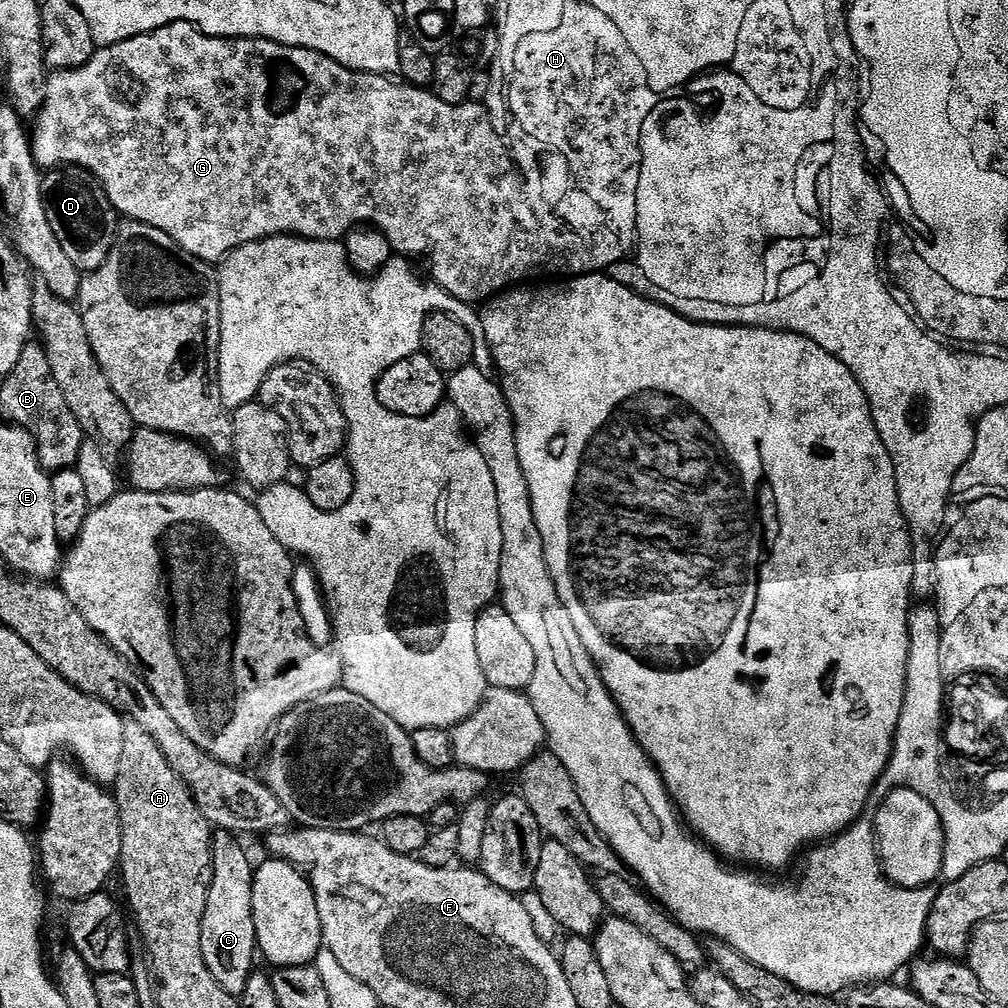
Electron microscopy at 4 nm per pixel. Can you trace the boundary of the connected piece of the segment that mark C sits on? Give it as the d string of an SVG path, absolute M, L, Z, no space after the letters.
M220 834L212 841L212 884L208 887L206 914L202 918L202 954L210 974L214 974L222 990L238 998L246 990L246 982L253 974L252 959L257 958L258 949L251 902L254 864L248 861L247 850L236 840L239 839L235 835Z

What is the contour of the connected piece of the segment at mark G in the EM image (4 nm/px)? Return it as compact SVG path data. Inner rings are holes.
M174 22L126 42L100 48L92 55L90 62L86 62L86 66L51 73L44 91L44 104L34 117L36 129L33 127L30 135L32 153L41 170L59 170L71 166L91 172L93 178L104 187L104 193L121 217L162 230L162 234L170 237L183 252L197 256L200 260L223 261L234 249L255 240L264 240L267 236L287 234L305 240L340 240L353 229L371 226L387 238L393 253L404 258L421 256L432 271L431 279L441 290L449 292L463 304L473 306L513 286L523 285L525 281L590 276L615 269L616 248L619 244L621 258L624 259L624 252L630 252L624 245L632 230L628 212L619 211L616 220L604 220L604 212L588 208L588 204L584 204L584 196L580 196L580 192L568 184L568 172L564 172L564 160L560 160L560 156L556 156L556 160L547 154L542 154L541 160L532 160L532 156L528 156L528 160L524 160L524 168L516 168L512 152L504 152L504 148L500 148L500 140L496 140L492 121L485 105L483 108L475 102L442 102L442 98L438 98L429 89L414 88L396 78L355 72L314 50L291 48L269 40L205 36L193 24ZM268 90L282 94L282 100L286 100L286 96L288 100L290 96L300 100L300 120L284 126L284 106L276 104L278 96L272 104L274 96L268 96Z

